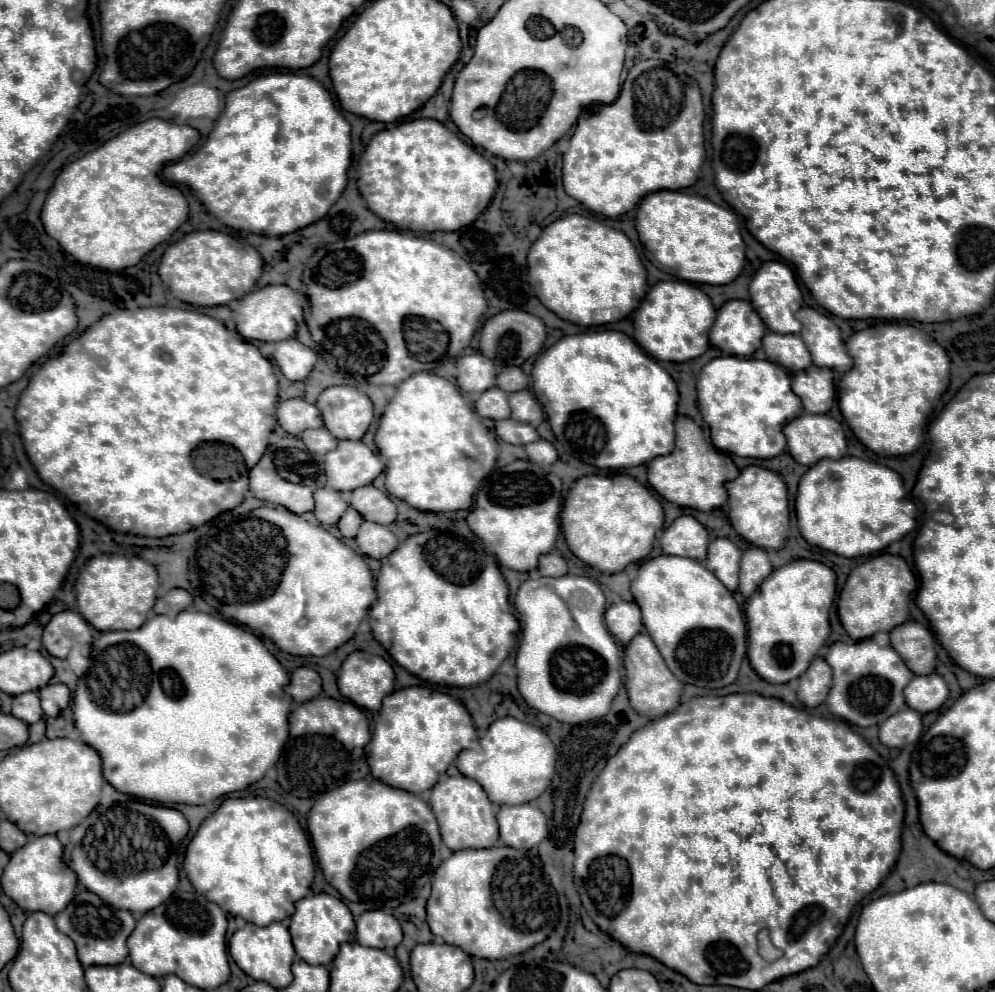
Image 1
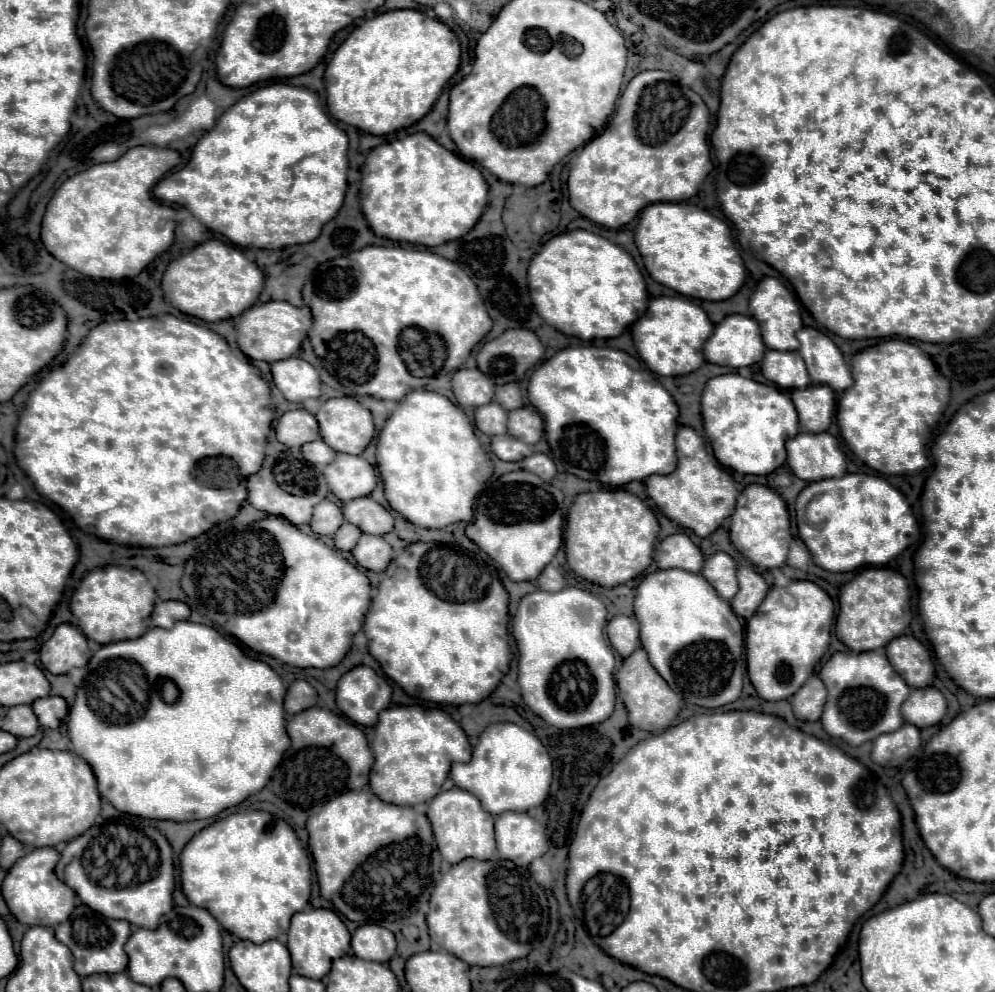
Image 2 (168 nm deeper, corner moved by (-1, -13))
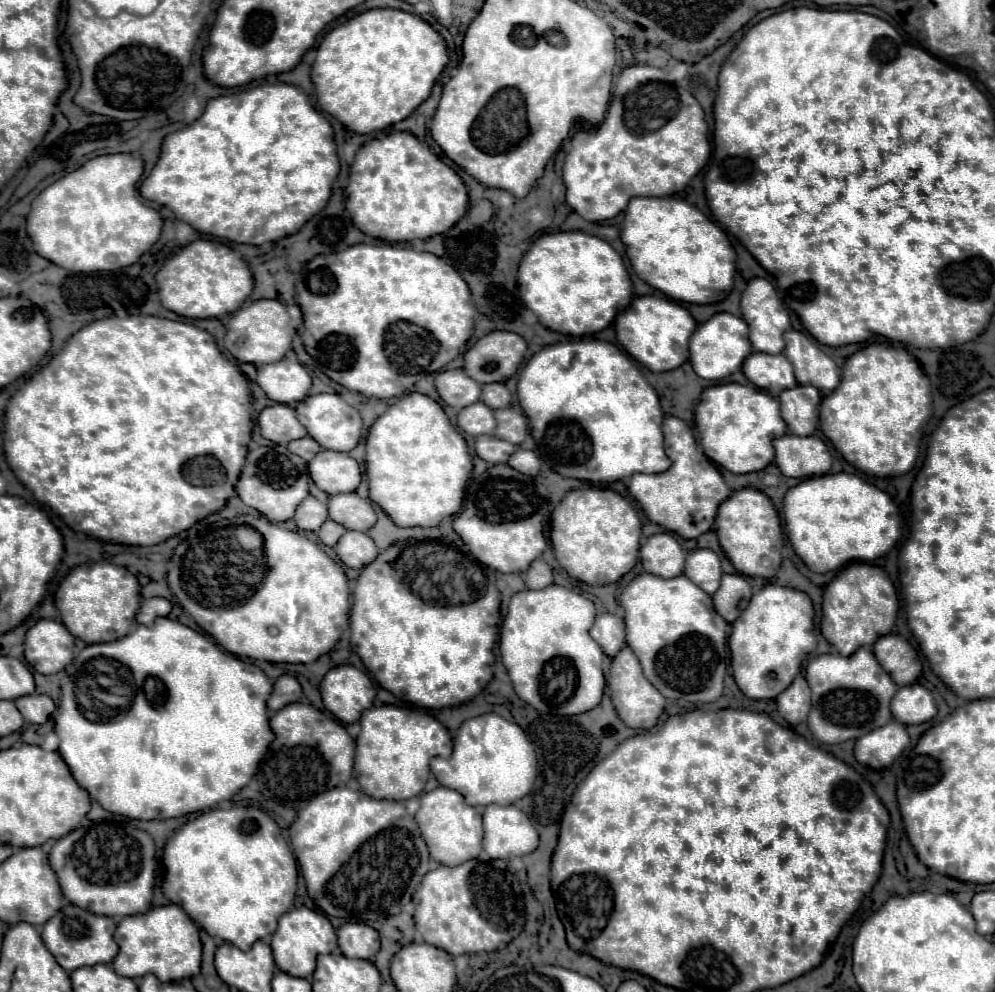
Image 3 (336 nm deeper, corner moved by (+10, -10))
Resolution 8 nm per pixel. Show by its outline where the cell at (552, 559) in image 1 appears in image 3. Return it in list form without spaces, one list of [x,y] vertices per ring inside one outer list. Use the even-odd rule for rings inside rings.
[[[536,559],[528,567],[528,571],[522,573],[522,579],[524,579],[524,583],[526,583],[528,589],[542,589],[542,587],[548,587],[550,583],[554,583],[552,569],[542,559]]]

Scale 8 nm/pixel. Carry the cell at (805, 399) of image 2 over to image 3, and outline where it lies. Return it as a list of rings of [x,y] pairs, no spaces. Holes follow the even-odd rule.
[[[796,385],[780,393],[782,419],[786,421],[790,433],[794,435],[812,435],[818,425],[818,405],[820,391],[812,385]]]

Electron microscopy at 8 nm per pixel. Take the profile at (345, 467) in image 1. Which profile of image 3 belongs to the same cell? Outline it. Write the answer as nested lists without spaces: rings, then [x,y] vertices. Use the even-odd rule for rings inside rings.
[[[320,451],[308,463],[308,471],[316,487],[326,491],[328,495],[352,493],[362,479],[358,461],[340,451]]]

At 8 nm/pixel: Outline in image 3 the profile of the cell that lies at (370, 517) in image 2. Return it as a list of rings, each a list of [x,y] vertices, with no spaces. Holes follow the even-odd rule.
[[[356,493],[332,495],[328,501],[330,519],[346,529],[368,531],[376,523],[376,513],[370,501],[360,499]]]

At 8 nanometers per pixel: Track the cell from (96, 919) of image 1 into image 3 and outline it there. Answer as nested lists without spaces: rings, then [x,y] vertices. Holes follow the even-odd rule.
[[[68,905],[58,911],[42,929],[42,939],[48,947],[48,951],[56,957],[58,965],[64,971],[74,971],[78,967],[96,965],[96,963],[112,963],[114,955],[118,953],[118,945],[114,943],[114,919],[90,915],[88,911],[82,911],[76,905]]]

